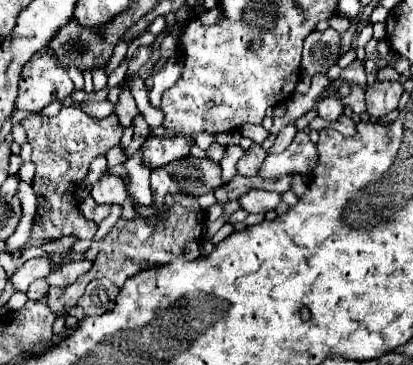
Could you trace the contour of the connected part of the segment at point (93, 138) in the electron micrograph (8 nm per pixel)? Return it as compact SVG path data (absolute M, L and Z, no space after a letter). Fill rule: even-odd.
M62 108L54 118L32 114L20 124L26 130L28 144L32 146L32 164L36 166L32 190L38 198L38 214L34 218L30 238L58 240L72 236L76 240L90 240L98 230L98 224L84 218L84 214L78 210L76 190L78 182L84 180L90 162L120 142L124 128L120 126L116 114L110 114L108 118L92 118L80 108Z

